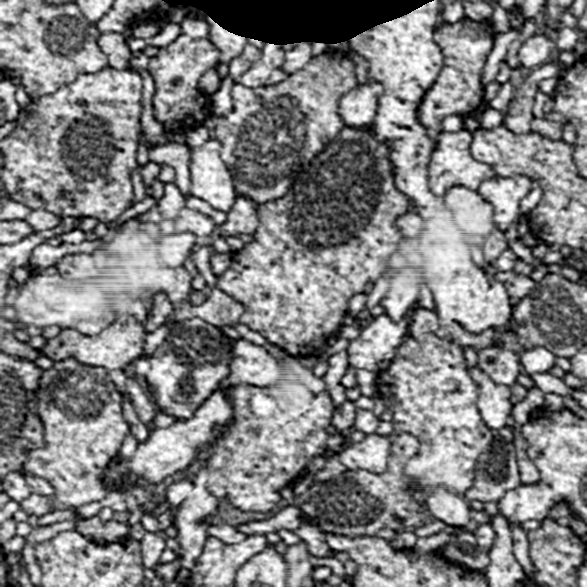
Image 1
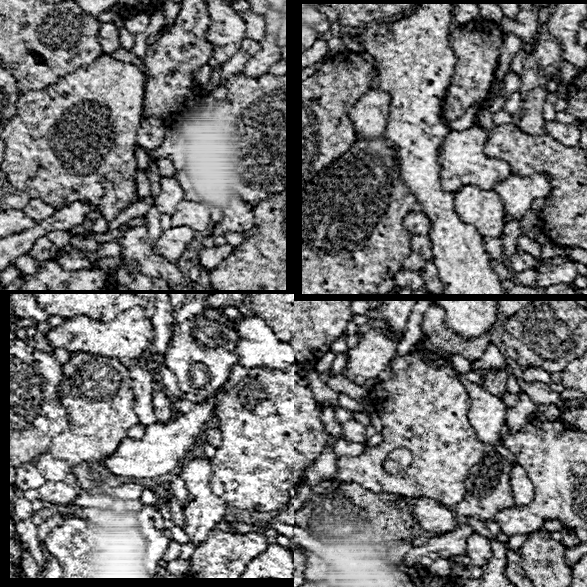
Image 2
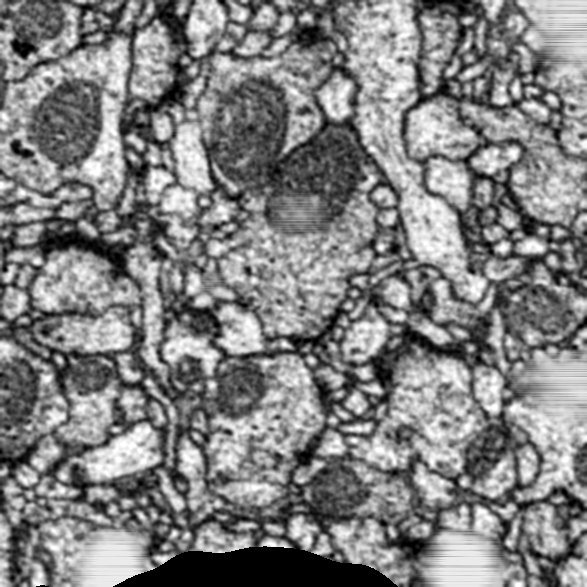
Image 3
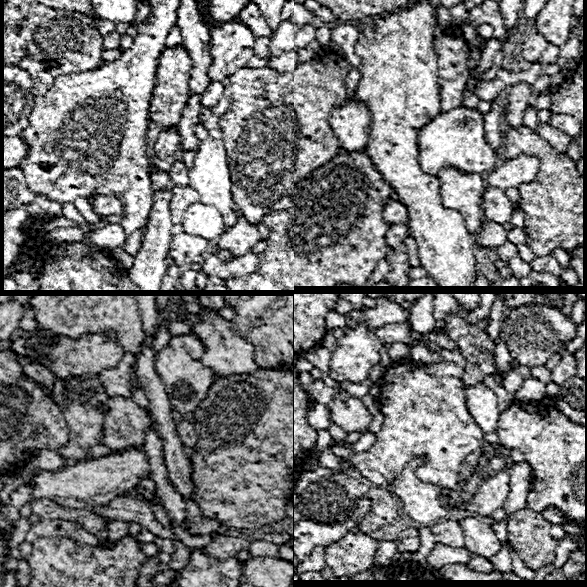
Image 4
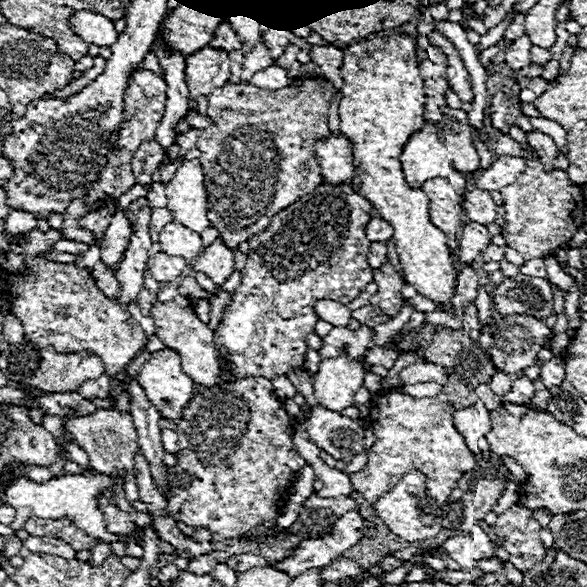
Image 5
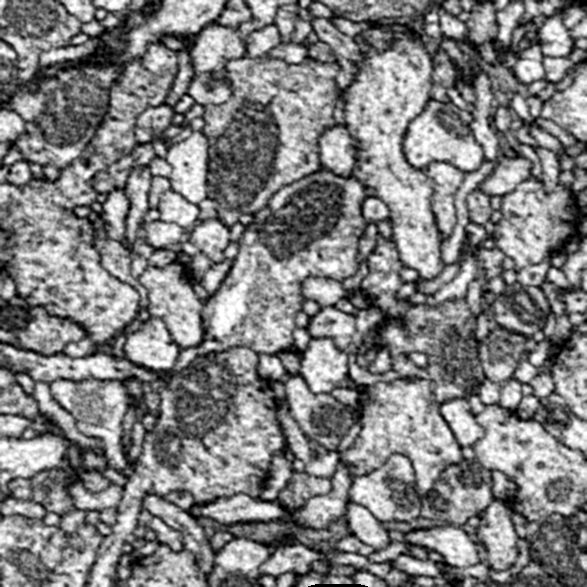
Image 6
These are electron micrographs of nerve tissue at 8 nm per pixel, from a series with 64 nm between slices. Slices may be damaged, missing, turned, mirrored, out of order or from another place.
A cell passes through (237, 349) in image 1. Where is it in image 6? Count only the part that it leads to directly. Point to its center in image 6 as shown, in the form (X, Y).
(172, 297)

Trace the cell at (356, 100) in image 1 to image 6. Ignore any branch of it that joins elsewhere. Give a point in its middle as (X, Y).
(338, 149)

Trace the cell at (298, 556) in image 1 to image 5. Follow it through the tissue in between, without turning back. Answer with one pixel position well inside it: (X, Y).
(348, 532)

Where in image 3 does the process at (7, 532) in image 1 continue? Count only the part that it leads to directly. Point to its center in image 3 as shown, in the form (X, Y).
(12, 493)

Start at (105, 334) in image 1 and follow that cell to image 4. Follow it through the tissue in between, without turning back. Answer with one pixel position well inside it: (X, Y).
(88, 356)

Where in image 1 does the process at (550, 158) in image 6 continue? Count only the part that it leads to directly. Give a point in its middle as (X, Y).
(552, 130)

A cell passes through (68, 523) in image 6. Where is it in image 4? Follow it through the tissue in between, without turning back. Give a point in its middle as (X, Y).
(117, 528)

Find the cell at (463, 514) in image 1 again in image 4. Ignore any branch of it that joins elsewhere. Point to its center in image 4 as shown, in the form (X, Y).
(426, 503)

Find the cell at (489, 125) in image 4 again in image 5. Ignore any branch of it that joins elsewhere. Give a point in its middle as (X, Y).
(487, 157)

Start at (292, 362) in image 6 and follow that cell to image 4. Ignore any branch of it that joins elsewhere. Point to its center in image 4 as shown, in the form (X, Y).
(321, 358)

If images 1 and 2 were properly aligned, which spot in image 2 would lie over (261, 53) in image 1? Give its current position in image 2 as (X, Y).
(259, 44)

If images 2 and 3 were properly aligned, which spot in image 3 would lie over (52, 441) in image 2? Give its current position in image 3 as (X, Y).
(46, 436)

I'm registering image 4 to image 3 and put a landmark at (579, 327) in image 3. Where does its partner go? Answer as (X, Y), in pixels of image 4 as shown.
(575, 343)

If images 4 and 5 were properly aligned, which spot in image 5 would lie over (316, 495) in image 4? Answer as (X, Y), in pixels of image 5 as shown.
(305, 515)

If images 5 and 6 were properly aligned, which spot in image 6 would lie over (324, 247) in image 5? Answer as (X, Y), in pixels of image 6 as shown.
(323, 224)

